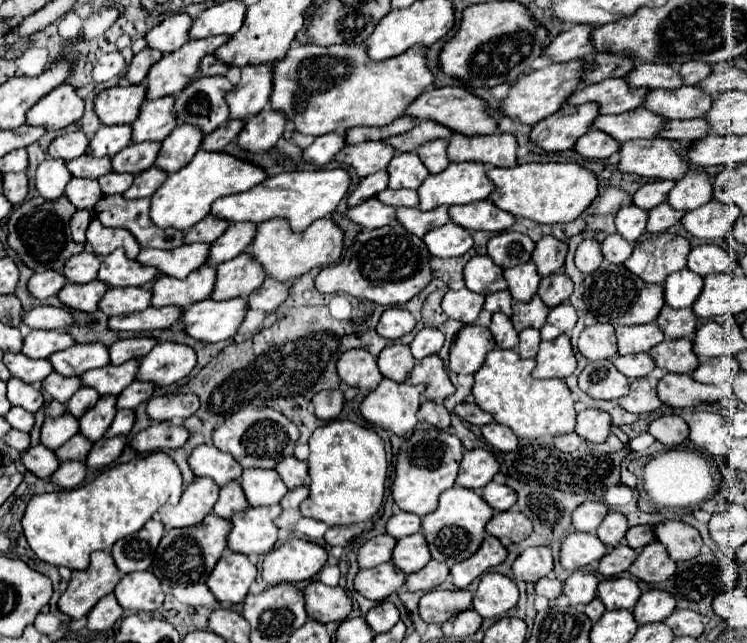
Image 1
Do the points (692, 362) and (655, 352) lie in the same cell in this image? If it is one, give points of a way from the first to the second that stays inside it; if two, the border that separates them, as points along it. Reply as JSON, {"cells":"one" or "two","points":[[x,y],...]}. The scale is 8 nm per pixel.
{"cells":"one","points":[[673,360]]}

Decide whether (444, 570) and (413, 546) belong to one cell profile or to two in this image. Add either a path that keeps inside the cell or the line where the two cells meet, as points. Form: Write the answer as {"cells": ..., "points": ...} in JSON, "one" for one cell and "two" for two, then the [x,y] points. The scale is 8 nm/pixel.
{"cells":"two","points":[[406,576],[410,575],[410,573],[420,571],[422,567],[425,567],[432,560]]}

